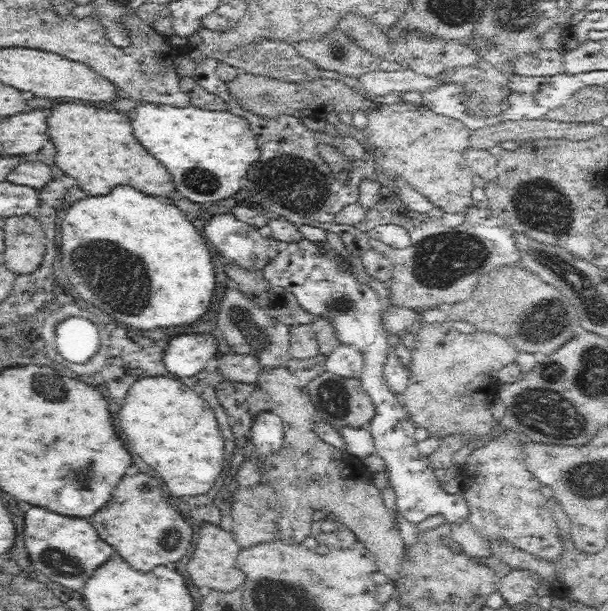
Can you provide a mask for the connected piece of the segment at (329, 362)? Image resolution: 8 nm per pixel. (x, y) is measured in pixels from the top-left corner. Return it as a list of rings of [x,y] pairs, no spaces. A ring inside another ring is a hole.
[[[340,341],[326,356],[324,370],[330,373],[359,379],[365,367],[364,353],[352,343]]]

